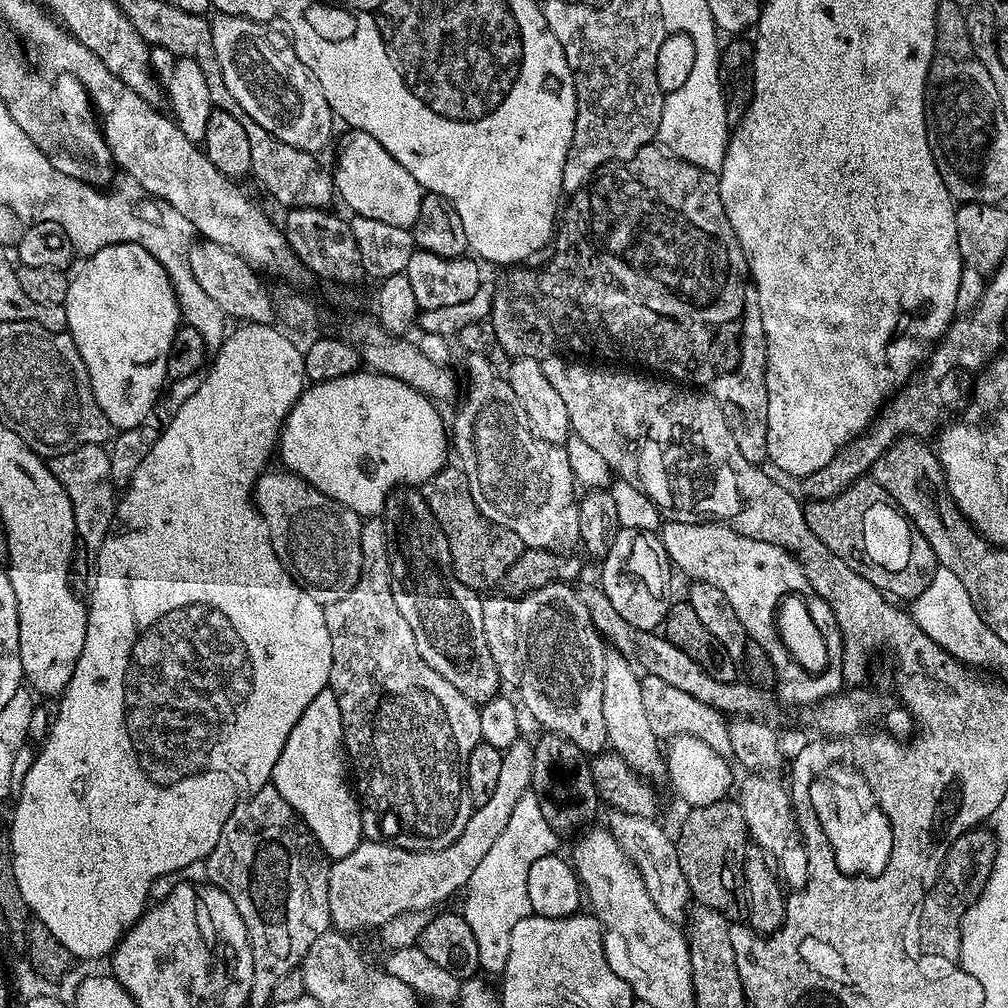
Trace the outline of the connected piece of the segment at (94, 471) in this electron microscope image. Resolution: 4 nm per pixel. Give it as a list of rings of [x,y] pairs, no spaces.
[[[84,444],[72,452],[51,457],[50,467],[54,478],[62,482],[62,490],[66,490],[72,503],[77,541],[88,554],[94,554],[102,546],[116,519],[118,492],[110,478],[108,448],[98,444]]]

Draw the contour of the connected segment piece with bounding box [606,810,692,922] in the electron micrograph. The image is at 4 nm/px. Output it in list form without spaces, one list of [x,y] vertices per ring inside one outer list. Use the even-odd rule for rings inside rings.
[[[615,810],[607,814],[609,816],[606,827],[638,870],[642,882],[646,882],[646,894],[650,894],[650,902],[658,906],[658,910],[667,920],[680,922],[683,916],[685,919],[692,895],[688,889],[686,874],[682,874],[682,862],[678,862],[676,841],[670,832],[668,836],[667,830],[656,824],[657,821],[653,818],[638,818],[638,814],[626,814]]]

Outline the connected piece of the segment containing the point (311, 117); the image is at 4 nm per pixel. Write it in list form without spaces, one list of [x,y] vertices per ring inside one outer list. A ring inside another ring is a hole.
[[[222,12],[210,21],[213,50],[235,107],[250,114],[274,138],[298,150],[320,154],[332,136],[334,113],[311,70],[298,58],[291,39],[283,31],[275,32],[267,23],[245,16]]]

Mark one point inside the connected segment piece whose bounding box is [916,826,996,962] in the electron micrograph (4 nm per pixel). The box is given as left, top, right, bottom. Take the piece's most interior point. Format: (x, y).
(968, 864)

